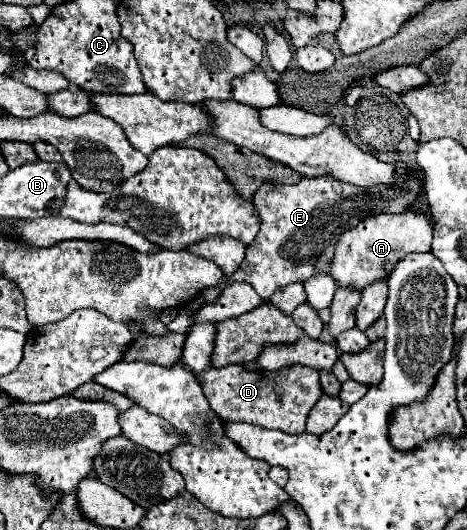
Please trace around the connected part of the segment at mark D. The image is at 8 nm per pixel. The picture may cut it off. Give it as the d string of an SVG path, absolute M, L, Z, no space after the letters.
M230 364L224 368L210 368L198 378L210 408L226 422L246 422L262 428L282 430L286 434L302 434L306 428L308 412L324 394L320 388L320 374L306 366L290 368L290 384L280 384L274 380L274 372L246 370L240 364Z

